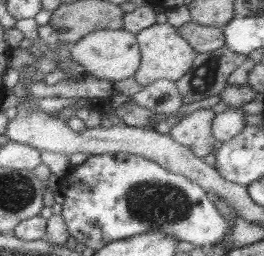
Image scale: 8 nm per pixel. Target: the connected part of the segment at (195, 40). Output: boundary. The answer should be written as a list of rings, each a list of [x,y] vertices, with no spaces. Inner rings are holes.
[[[192,20],[178,27],[178,31],[201,54],[215,52],[225,45],[225,37],[219,26],[205,26]]]

